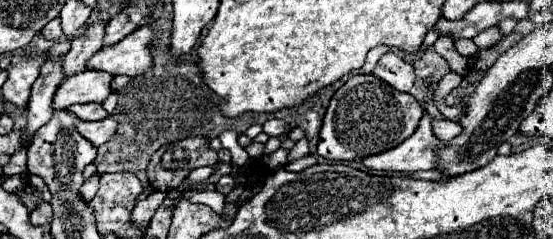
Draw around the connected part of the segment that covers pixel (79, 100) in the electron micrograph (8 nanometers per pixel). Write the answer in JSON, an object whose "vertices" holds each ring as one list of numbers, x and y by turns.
{"vertices":[[78,72,58,86,54,94,54,110,64,110,74,104,88,104,88,102,104,102,110,94,112,76,106,72]]}

